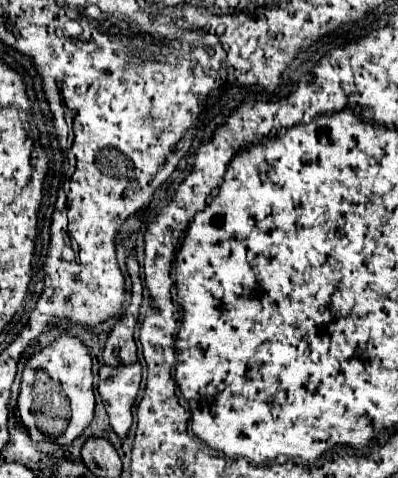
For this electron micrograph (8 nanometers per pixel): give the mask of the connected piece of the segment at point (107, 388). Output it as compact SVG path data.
M103 365L99 369L99 395L113 431L125 439L133 421L133 403L141 385L141 365Z

